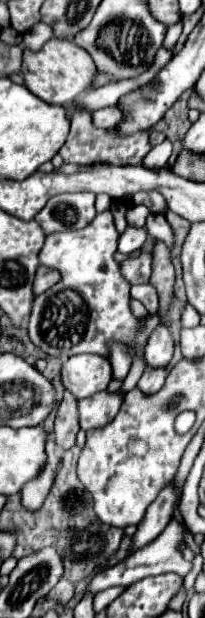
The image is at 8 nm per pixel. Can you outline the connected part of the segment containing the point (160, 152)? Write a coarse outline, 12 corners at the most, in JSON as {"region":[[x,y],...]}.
{"region":[[165,138],[147,154],[147,166],[163,166],[171,156],[171,140]]}

